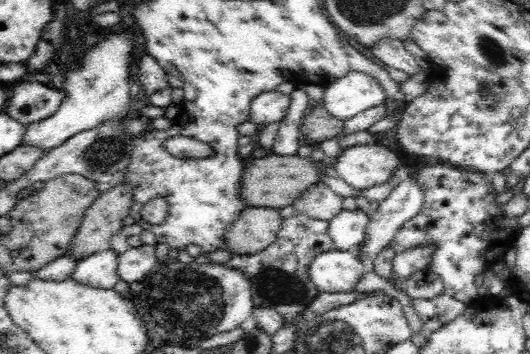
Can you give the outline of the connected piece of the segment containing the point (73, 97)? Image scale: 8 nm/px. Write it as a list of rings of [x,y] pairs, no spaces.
[[[135,33],[104,35],[103,40],[89,46],[80,67],[67,72],[66,81],[61,89],[63,99],[49,117],[25,125],[21,146],[39,148],[43,153],[55,149],[70,137],[93,129],[100,123],[115,118],[133,115],[134,101],[129,97],[129,53],[133,51]]]

